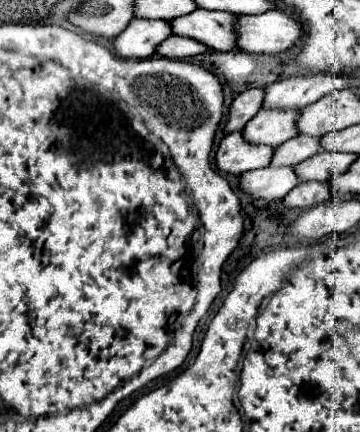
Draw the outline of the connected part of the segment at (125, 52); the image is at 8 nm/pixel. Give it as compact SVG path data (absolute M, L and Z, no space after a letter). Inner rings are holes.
M133 19L125 33L115 39L115 53L129 59L145 59L157 55L161 41L173 37L173 27L169 21L161 19Z

